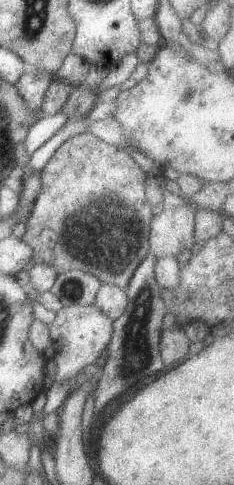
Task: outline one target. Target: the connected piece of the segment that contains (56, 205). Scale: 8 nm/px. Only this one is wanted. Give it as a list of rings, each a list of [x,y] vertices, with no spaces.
[[[83,132],[79,135],[73,135],[66,139],[55,149],[55,153],[47,159],[47,163],[43,165],[41,169],[41,193],[35,198],[31,213],[24,222],[25,232],[20,238],[23,243],[27,243],[31,247],[31,263],[41,263],[51,265],[55,269],[56,274],[62,274],[63,272],[78,269],[91,275],[94,275],[101,284],[116,285],[119,289],[124,290],[135,271],[135,267],[145,259],[147,252],[150,250],[148,242],[148,233],[150,230],[150,221],[152,220],[154,209],[147,205],[147,199],[145,199],[145,175],[143,171],[139,169],[139,165],[123,151],[123,149],[117,149],[114,145],[91,135],[91,133]]]

